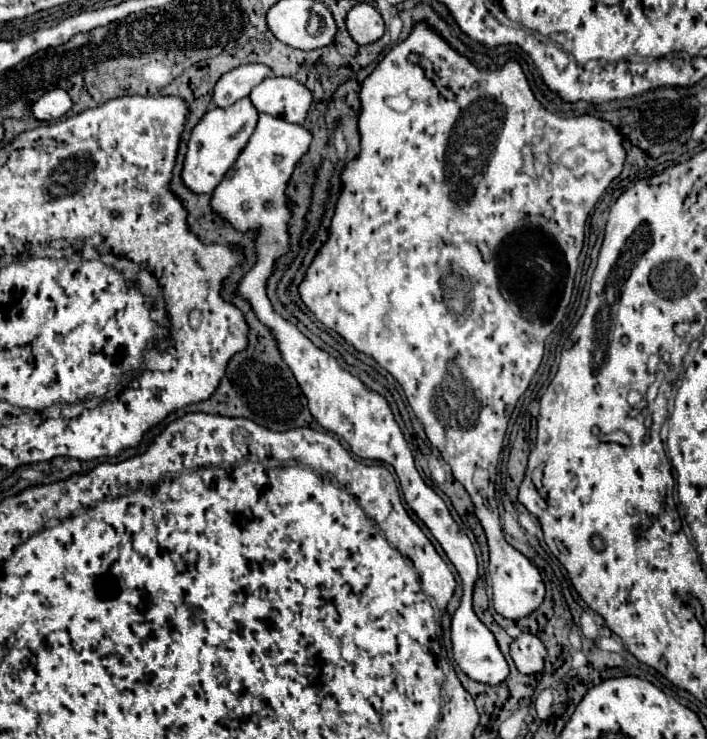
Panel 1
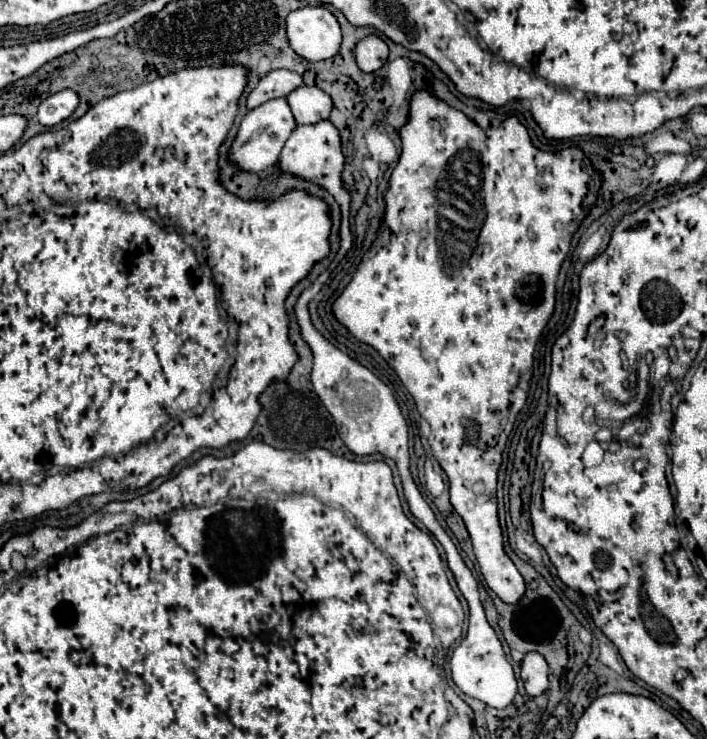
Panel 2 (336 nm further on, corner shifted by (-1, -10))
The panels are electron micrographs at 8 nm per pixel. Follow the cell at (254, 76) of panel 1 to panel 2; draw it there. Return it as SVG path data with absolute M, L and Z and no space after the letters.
M273 69L249 93L249 97L247 97L247 109L255 109L261 103L265 103L269 99L275 99L275 97L287 97L293 89L297 89L301 85L303 85L303 79L295 71Z

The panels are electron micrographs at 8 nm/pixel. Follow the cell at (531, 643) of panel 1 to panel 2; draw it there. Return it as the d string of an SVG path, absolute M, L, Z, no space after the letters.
M527 653L525 659L521 661L521 679L523 679L523 685L525 685L525 691L535 697L535 695L541 695L549 681L547 681L547 671L549 671L549 665L547 661L543 659L543 655L537 655L537 653Z

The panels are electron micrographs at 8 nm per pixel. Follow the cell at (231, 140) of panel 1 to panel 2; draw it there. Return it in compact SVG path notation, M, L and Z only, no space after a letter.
M271 99L255 109L251 109L243 117L239 131L233 139L233 145L229 149L229 163L247 173L259 173L259 171L275 165L293 127L295 127L295 119L293 119L293 113L285 99Z

